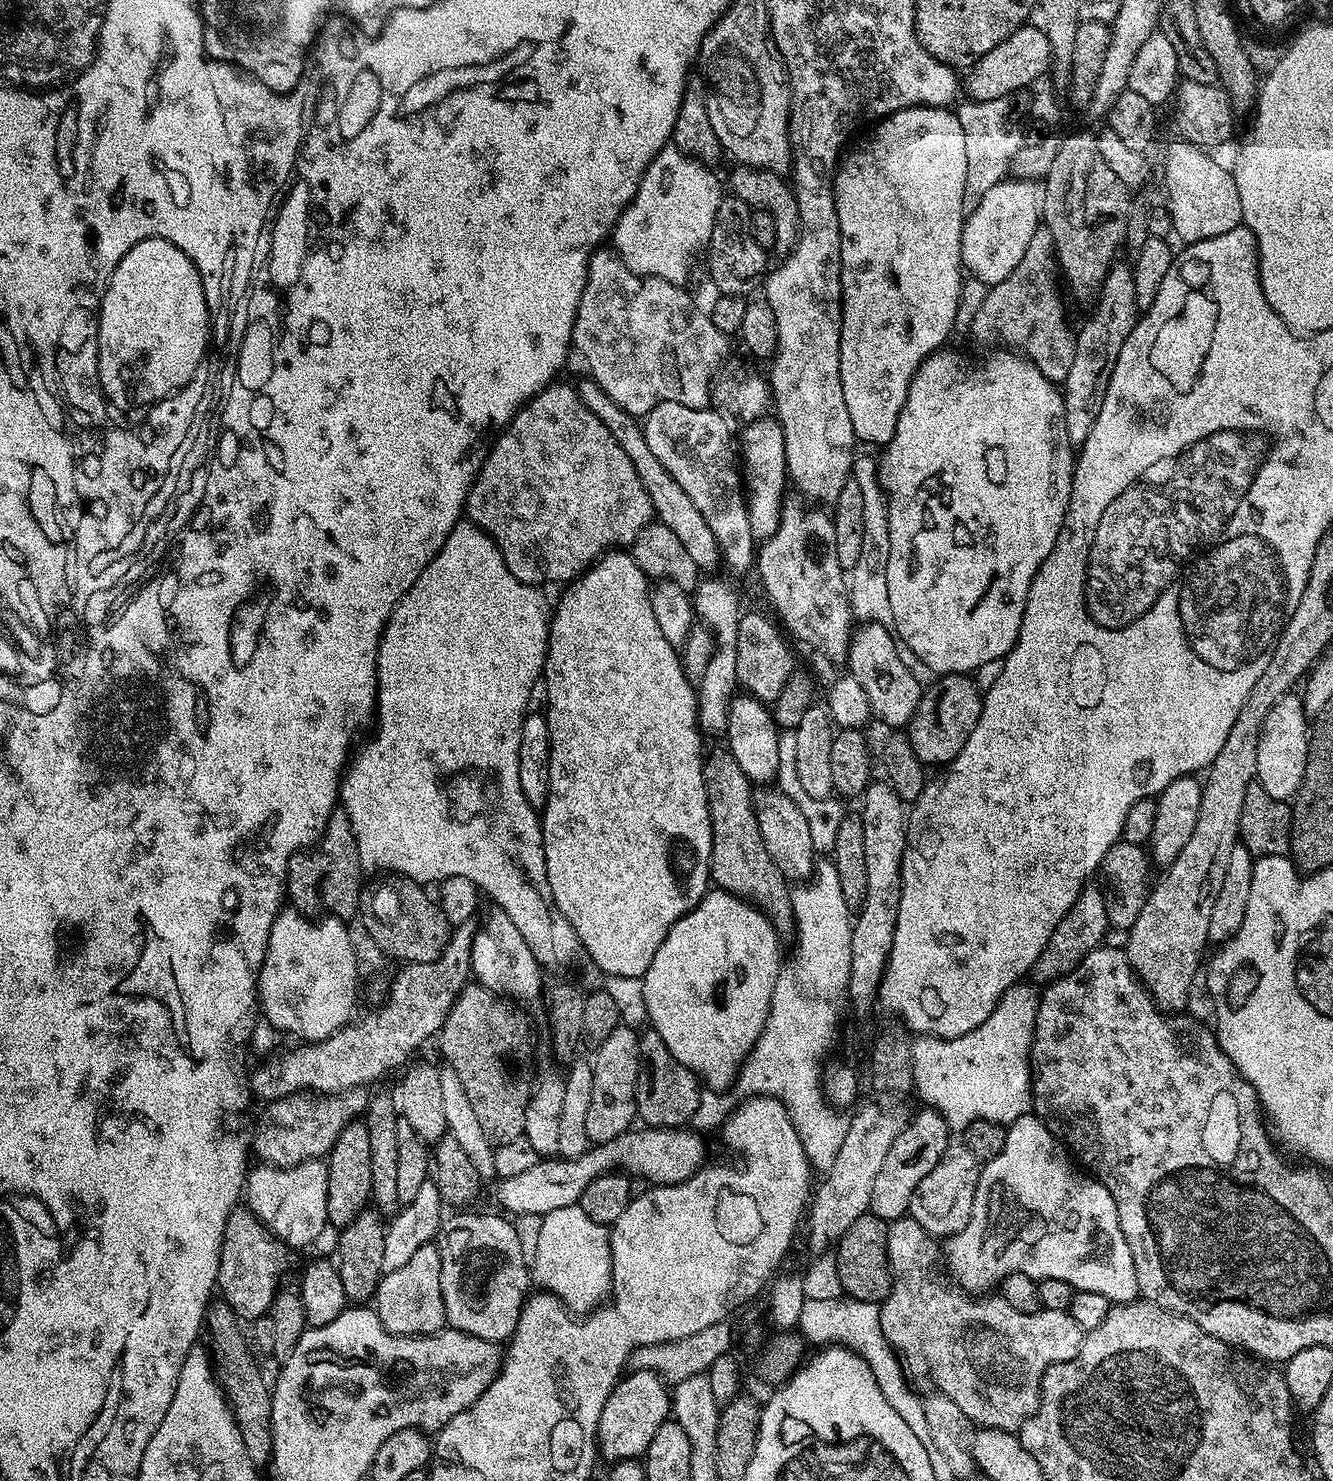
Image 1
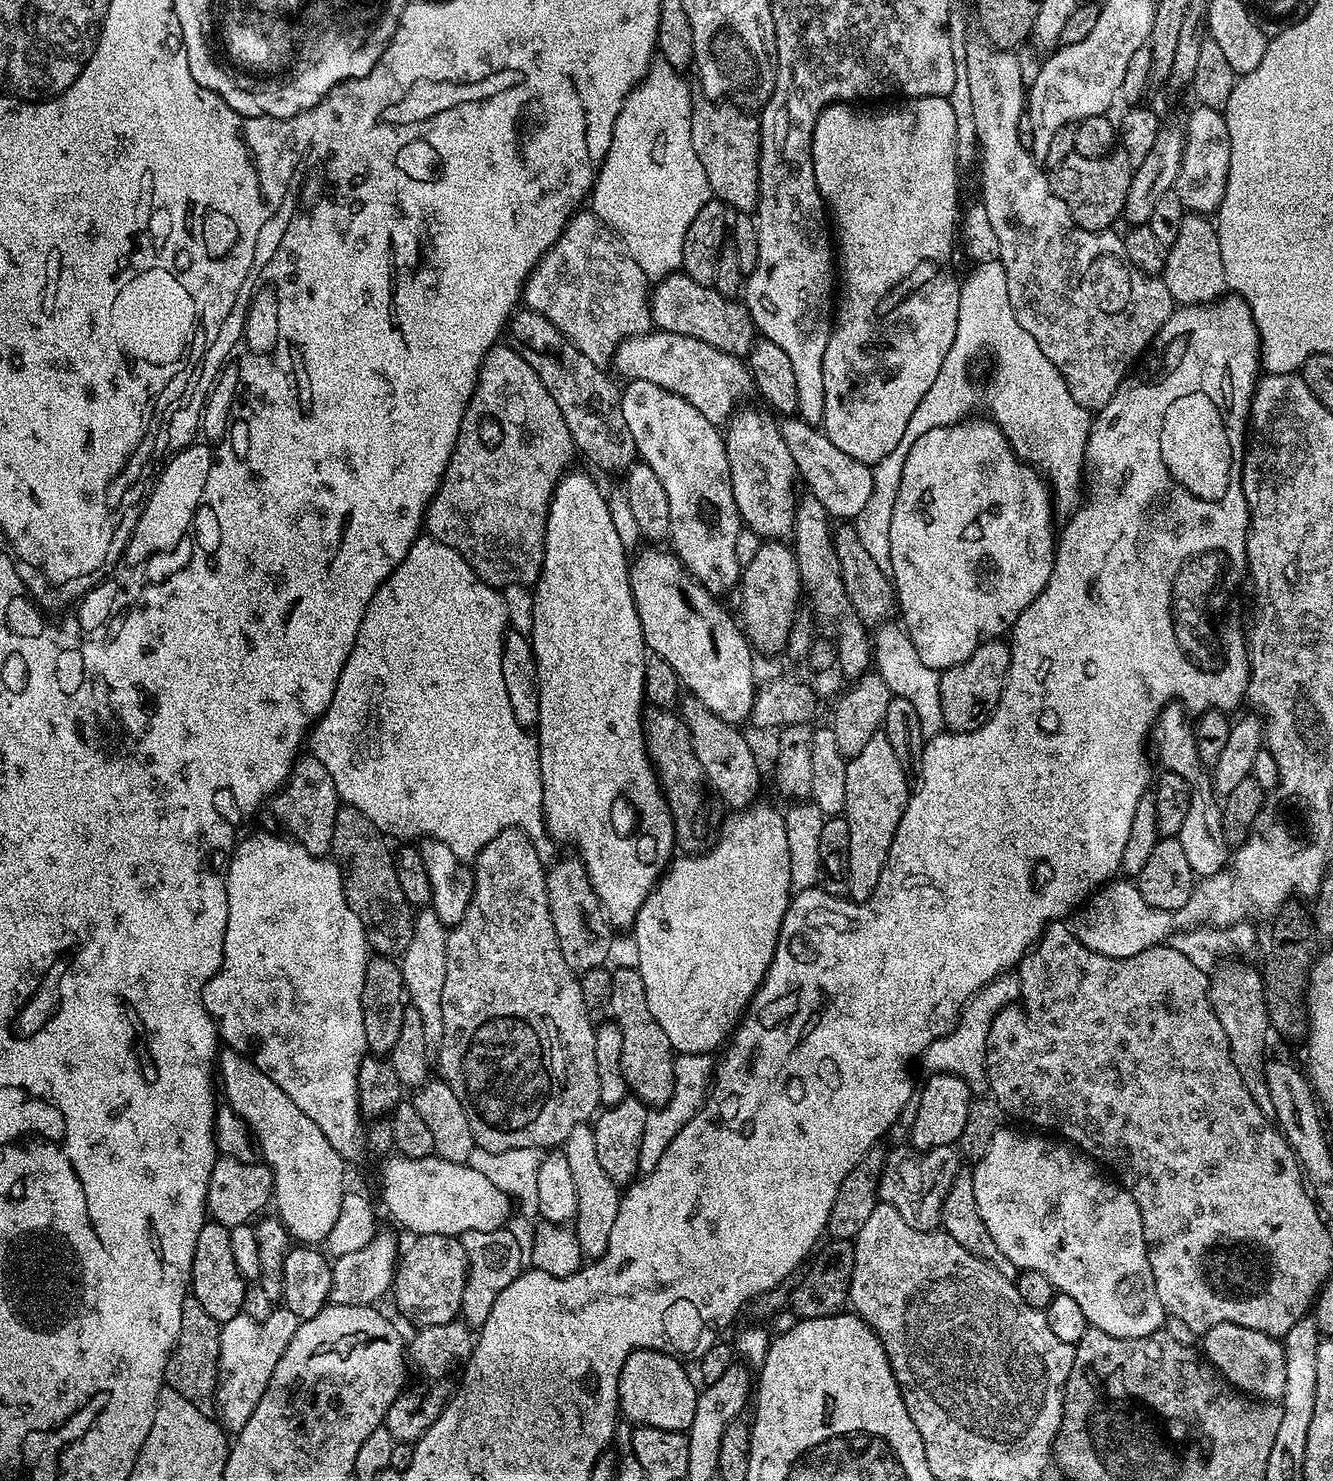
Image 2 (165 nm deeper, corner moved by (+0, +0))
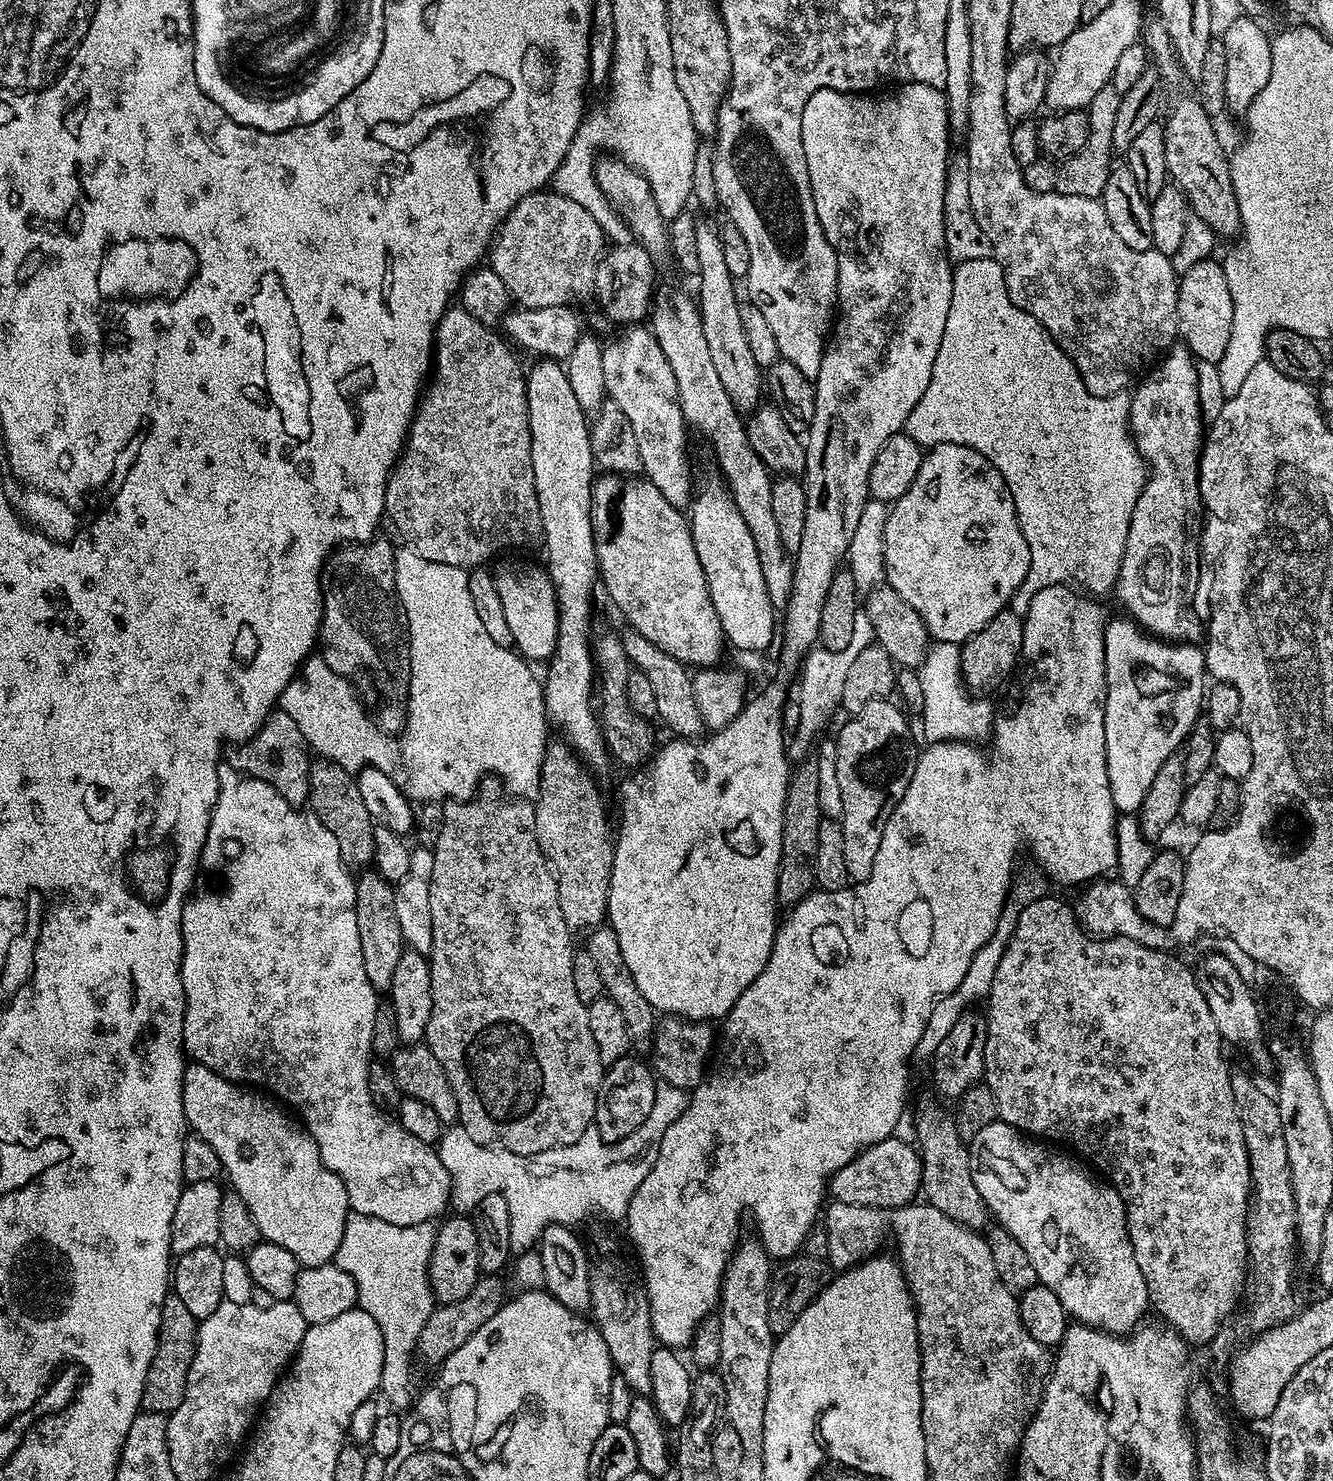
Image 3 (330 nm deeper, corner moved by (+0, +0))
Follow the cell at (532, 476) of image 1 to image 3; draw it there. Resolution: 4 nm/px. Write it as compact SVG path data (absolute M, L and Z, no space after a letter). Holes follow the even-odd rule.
M461 306L449 307L436 327L436 342L434 345L434 375L432 385L427 385L422 399L419 401L416 415L412 417L412 426L408 430L408 439L404 442L404 450L396 462L392 475L388 478L384 506L387 519L392 519L398 535L404 539L403 543L411 548L418 558L426 558L430 562L442 562L446 566L458 566L465 570L476 570L481 567L483 560L504 552L507 548L524 548L541 539L544 527L542 514L538 506L538 494L534 486L534 466L532 465L532 431L528 417L528 381L525 369L520 369L516 361L517 353L502 339L501 333L494 332L489 325L478 318L471 317Z

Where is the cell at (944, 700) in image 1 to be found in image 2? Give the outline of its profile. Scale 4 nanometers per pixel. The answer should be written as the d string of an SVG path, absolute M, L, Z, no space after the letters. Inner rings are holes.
M993 638L980 644L966 662L958 662L958 666L950 666L939 673L942 718L947 731L973 732L985 723L998 706L1008 680L1011 653L1011 647L1003 639Z

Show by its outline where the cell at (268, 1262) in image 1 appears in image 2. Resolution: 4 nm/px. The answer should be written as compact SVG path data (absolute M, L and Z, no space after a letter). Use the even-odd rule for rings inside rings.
M206 1222L202 1230L198 1230L198 1246L194 1246L194 1262L192 1263L192 1282L190 1296L214 1318L219 1325L230 1322L230 1318L243 1313L243 1298L246 1281L235 1265L231 1250L231 1234L225 1224Z

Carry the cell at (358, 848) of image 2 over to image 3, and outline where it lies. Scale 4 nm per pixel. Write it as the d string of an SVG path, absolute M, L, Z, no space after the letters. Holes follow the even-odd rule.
M323 758L317 759L309 767L308 773L310 774L311 811L316 813L322 826L326 826L330 834L334 834L344 865L371 865L374 854L374 834L372 833L374 825L370 813L362 802L362 794L358 794L355 775L347 772L342 766Z

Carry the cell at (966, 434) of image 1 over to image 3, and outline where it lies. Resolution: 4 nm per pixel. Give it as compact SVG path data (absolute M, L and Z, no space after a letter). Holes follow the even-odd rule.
M935 444L933 448L927 449L922 466L918 470L918 478L914 478L910 490L906 490L906 494L902 494L902 498L895 500L888 514L885 528L885 581L887 587L895 590L920 615L922 622L928 628L929 637L933 641L961 645L978 630L985 628L999 612L1003 612L1009 607L1012 596L1026 578L1026 570L1030 570L1030 546L1026 546L1026 538L1022 538L1014 498L1000 471L973 448L957 444Z

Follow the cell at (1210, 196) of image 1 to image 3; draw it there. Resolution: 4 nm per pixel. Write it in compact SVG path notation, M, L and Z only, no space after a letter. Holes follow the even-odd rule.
M1209 258L1198 262L1198 266L1190 266L1190 270L1186 270L1179 277L1178 318L1178 336L1183 347L1187 348L1197 361L1219 365L1220 359L1226 354L1226 346L1230 346L1230 326L1234 326L1234 302L1230 298L1230 286L1226 286L1224 265L1219 259Z

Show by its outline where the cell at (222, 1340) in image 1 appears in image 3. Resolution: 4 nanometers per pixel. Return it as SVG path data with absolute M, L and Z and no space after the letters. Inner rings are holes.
M169 1294L160 1307L160 1333L154 1350L154 1358L150 1362L150 1370L146 1370L146 1382L142 1390L141 1409L145 1412L170 1414L179 1406L184 1397L184 1387L188 1377L188 1367L196 1349L196 1329L198 1321L190 1310L175 1294Z

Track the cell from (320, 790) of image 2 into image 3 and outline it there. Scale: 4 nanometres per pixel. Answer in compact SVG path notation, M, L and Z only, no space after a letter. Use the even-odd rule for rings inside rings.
M273 710L264 719L264 725L249 740L243 741L232 753L226 756L227 763L237 772L253 776L256 780L266 782L286 798L286 802L304 806L310 800L310 757L308 743L302 738L302 730L298 730L294 718L283 710Z

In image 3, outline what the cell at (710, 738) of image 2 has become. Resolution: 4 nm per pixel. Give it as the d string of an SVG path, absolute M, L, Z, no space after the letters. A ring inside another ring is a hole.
M628 630L623 633L624 649L628 655L629 665L635 671L646 674L654 686L654 696L658 698L658 717L664 720L666 727L680 738L696 738L705 731L704 719L696 705L694 686L689 669L675 660L666 650L658 650L650 638L642 638L642 634Z

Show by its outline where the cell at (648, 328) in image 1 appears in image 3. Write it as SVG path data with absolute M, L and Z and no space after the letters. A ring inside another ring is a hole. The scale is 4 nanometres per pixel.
M541 190L539 192L532 192L526 198L522 198L514 205L512 211L508 213L504 223L500 225L491 245L490 245L490 267L495 274L502 278L502 282L508 287L508 292L511 299L517 305L525 308L550 308L552 306L562 306L563 304L571 305L572 300L584 300L595 293L595 274L596 267L603 259L606 253L606 237L602 226L598 226L598 222L594 222L594 216L588 210L582 210L582 206L578 206L578 202L574 202L570 198L566 198L562 194L558 194L555 190Z

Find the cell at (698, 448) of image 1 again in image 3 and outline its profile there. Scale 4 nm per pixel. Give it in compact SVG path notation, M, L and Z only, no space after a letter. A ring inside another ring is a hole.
M628 326L617 340L603 345L602 375L606 378L607 399L630 418L630 426L634 426L634 435L638 437L638 450L642 453L643 475L658 490L662 490L662 498L670 502L670 506L684 510L694 499L692 488L692 464L688 461L688 435L690 429L682 414L682 406L678 398L678 382L674 382L674 370L670 370L670 362L666 362L666 354L662 354L662 346L652 337L651 331L644 326Z

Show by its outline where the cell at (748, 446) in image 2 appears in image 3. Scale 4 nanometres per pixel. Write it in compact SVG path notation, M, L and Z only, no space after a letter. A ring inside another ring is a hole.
M704 222L697 223L698 264L700 270L700 296L698 307L702 318L702 331L706 333L706 346L710 349L710 358L714 358L714 367L718 370L718 378L722 386L726 386L726 394L730 394L730 402L748 414L761 403L762 369L754 360L754 352L746 340L739 314L741 301L736 300L737 281L732 279L729 268L726 267L722 255L722 242L719 231Z

